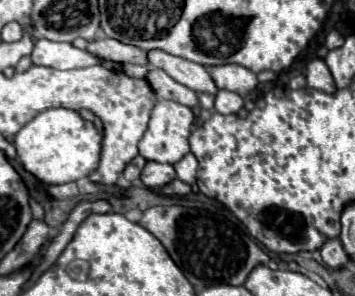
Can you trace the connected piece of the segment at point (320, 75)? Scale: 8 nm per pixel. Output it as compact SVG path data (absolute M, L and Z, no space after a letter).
M312 58L308 64L306 64L306 86L308 88L316 88L316 90L322 90L322 92L336 92L336 86L332 82L332 74L326 66L326 62L322 58Z

